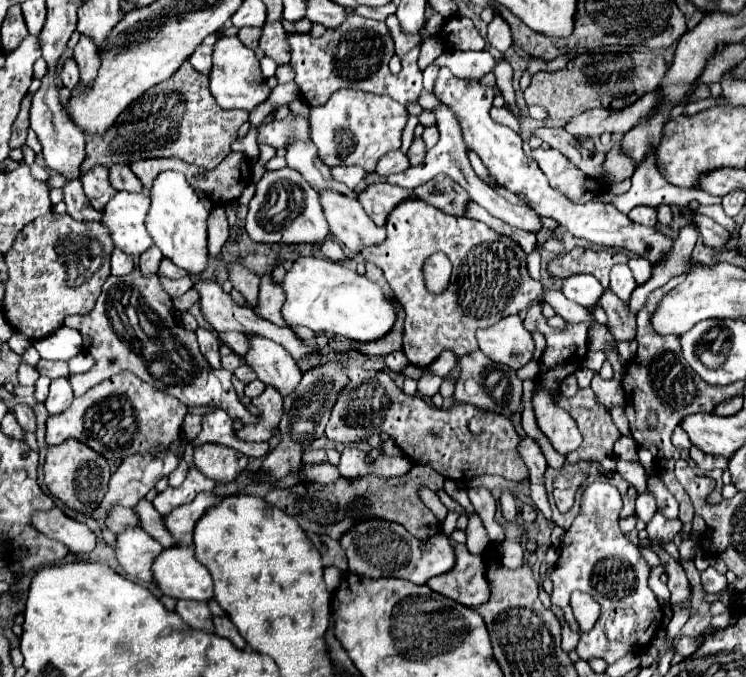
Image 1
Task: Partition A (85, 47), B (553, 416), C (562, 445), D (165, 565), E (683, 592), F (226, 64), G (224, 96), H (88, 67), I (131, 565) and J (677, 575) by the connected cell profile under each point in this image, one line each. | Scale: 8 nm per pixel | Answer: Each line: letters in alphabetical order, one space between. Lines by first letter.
A H
B C
D
E J
F G
I

